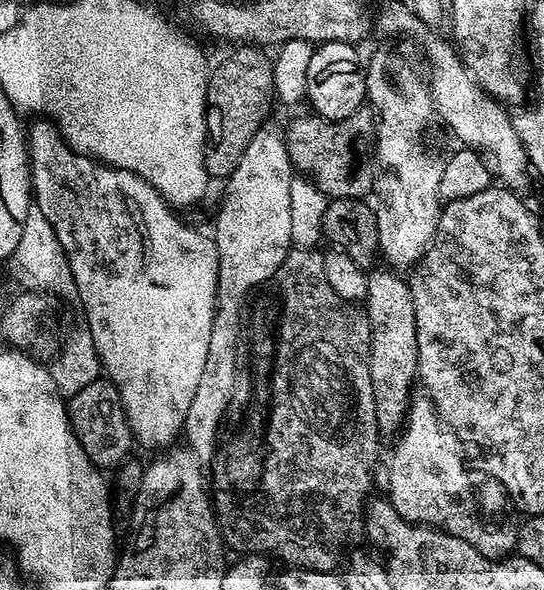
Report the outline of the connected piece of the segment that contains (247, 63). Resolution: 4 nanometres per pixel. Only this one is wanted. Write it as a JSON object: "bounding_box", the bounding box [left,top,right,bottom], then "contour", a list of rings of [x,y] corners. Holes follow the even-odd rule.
{"bounding_box":[204,44,275,179],"contour":[[[242,44],[218,67],[210,70],[206,85],[206,144],[204,164],[211,179],[229,178],[244,148],[248,148],[252,136],[271,117],[270,105],[275,105],[274,63],[271,55],[257,44]],[[267,54],[267,55],[266,55]]]}

